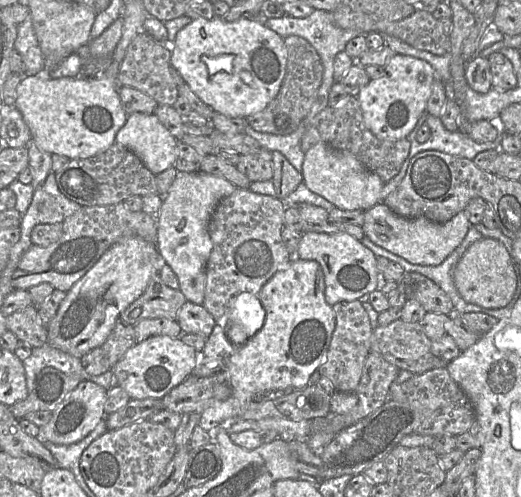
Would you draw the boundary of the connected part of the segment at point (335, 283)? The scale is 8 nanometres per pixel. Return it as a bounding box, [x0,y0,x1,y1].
[294,232,377,306]

